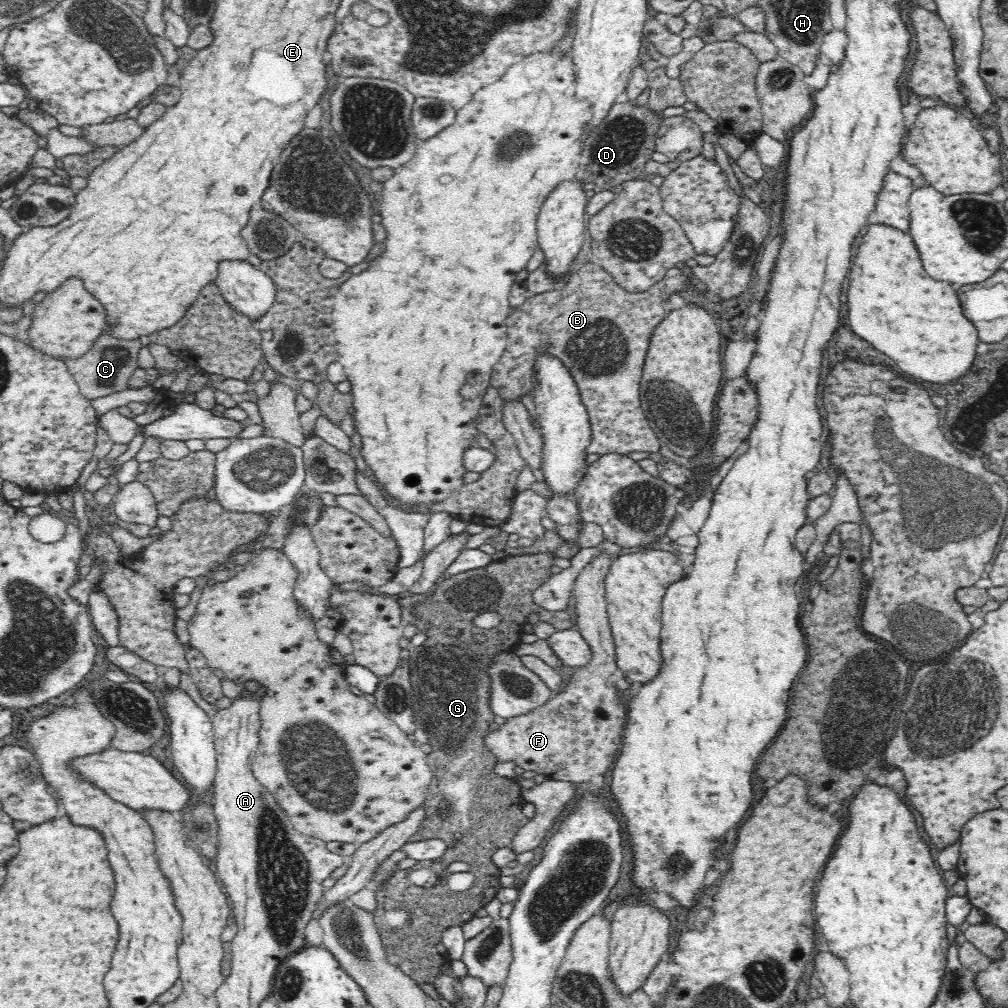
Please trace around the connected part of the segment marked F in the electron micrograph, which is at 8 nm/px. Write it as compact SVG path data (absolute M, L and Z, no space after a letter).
M607 552L598 554L586 564L580 572L574 584L573 595L576 598L576 612L578 624L576 630L584 637L590 647L590 662L584 667L576 668L570 676L567 684L562 684L560 693L555 693L544 705L520 714L512 716L500 724L497 729L484 734L482 745L496 758L496 762L512 762L524 770L532 770L536 774L543 774L554 781L588 782L592 776L600 776L608 770L608 766L614 762L616 752L622 745L622 732L627 720L627 709L624 708L620 698L621 692L609 681L610 676L619 672L615 655L615 642L611 634L605 602L605 579L608 575L613 560Z

